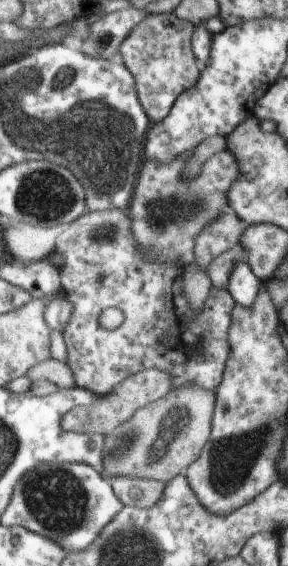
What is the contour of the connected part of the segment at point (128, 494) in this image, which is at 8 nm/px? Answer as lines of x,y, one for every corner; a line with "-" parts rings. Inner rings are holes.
110,478
110,488
123,506
151,508
162,498
165,484
145,478

